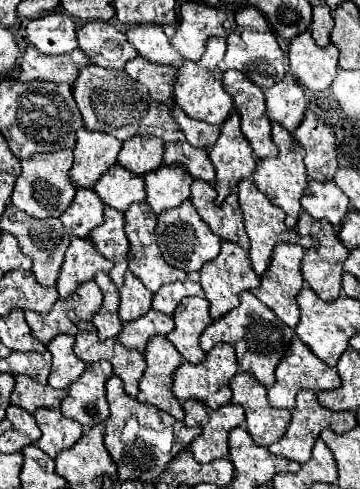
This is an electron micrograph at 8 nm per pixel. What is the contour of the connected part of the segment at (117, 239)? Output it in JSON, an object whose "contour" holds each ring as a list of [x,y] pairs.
{"contour":[[[105,207],[103,225],[99,225],[91,231],[93,247],[103,257],[113,261],[113,269],[111,269],[109,277],[113,279],[113,283],[117,287],[123,287],[123,275],[125,275],[127,263],[129,263],[129,239],[125,237],[123,227],[125,227],[123,213],[115,211],[111,207]]]}

